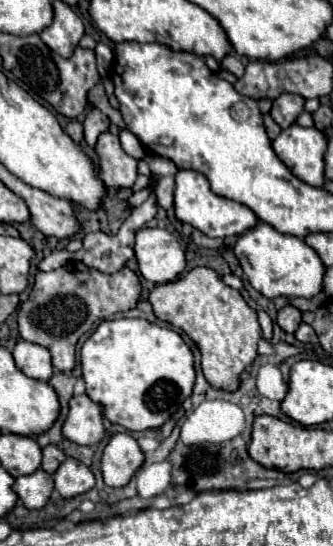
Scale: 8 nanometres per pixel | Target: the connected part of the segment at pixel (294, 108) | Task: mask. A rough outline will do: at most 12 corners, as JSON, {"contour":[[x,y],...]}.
{"contour":[[282,93],[272,103],[272,119],[290,127],[304,111],[304,97]]}

